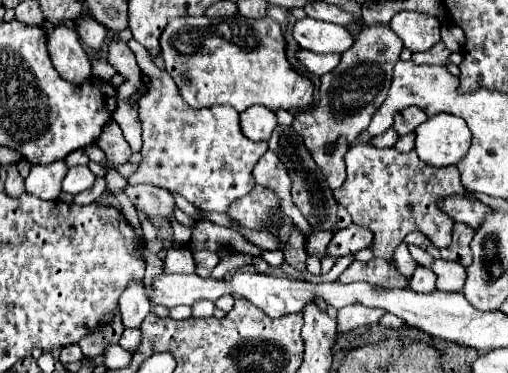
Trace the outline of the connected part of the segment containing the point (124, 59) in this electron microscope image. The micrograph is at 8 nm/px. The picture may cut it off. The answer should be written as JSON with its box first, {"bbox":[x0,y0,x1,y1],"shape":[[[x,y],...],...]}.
{"bbox":[107,40,141,100],"shape":[[[113,40],[109,44],[109,50],[107,50],[107,60],[111,66],[117,68],[117,72],[121,76],[127,78],[127,88],[117,88],[117,96],[119,100],[127,100],[135,86],[139,84],[141,80],[141,68],[137,66],[137,60],[135,60],[135,54],[131,52],[131,48],[127,46],[127,42],[121,42],[121,40]]]}

